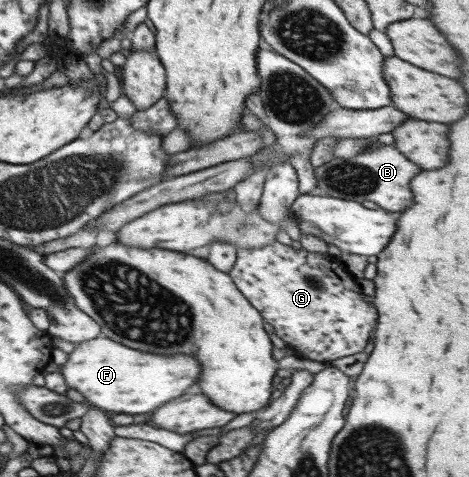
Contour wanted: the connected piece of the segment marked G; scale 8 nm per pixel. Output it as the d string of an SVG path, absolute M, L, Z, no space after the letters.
M275 241L272 245L237 250L237 258L229 274L244 297L270 323L276 335L290 346L296 355L328 365L340 357L363 351L368 345L370 332L377 323L378 312L364 300L355 275L340 260L328 254L294 250L292 246Z

